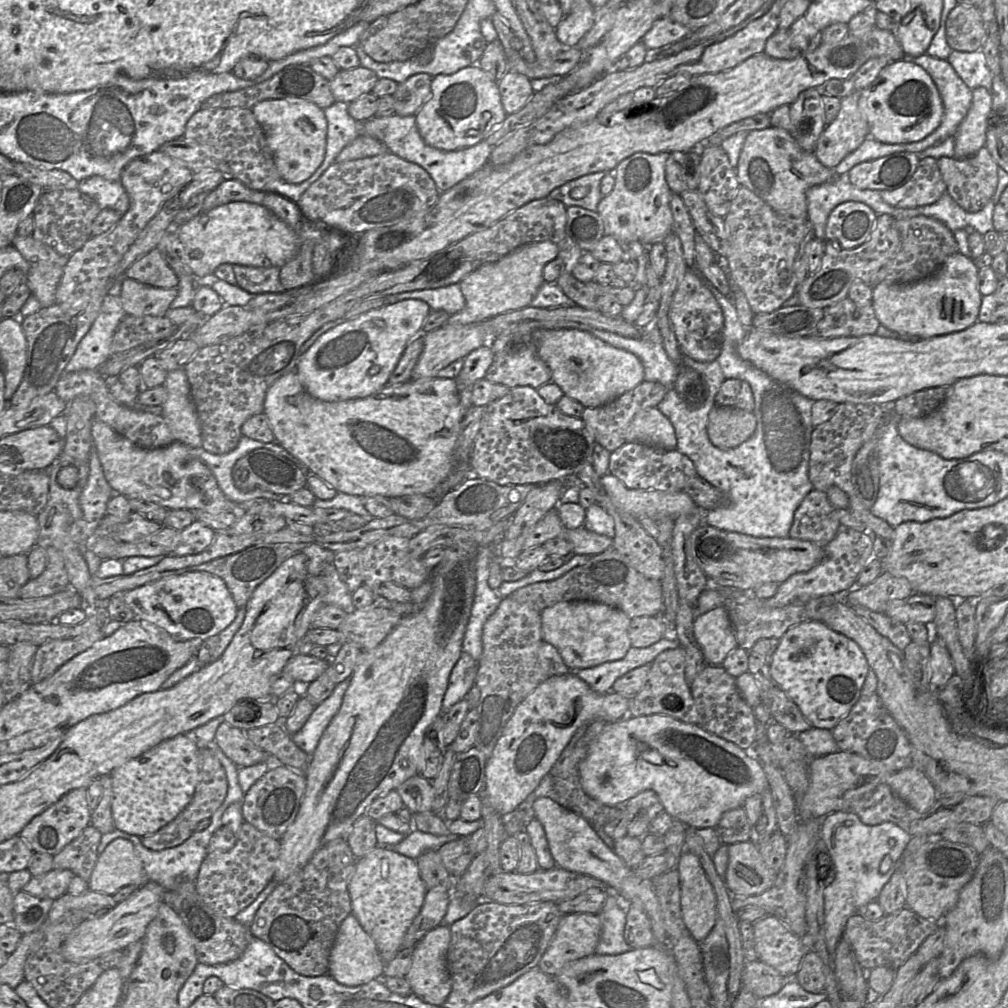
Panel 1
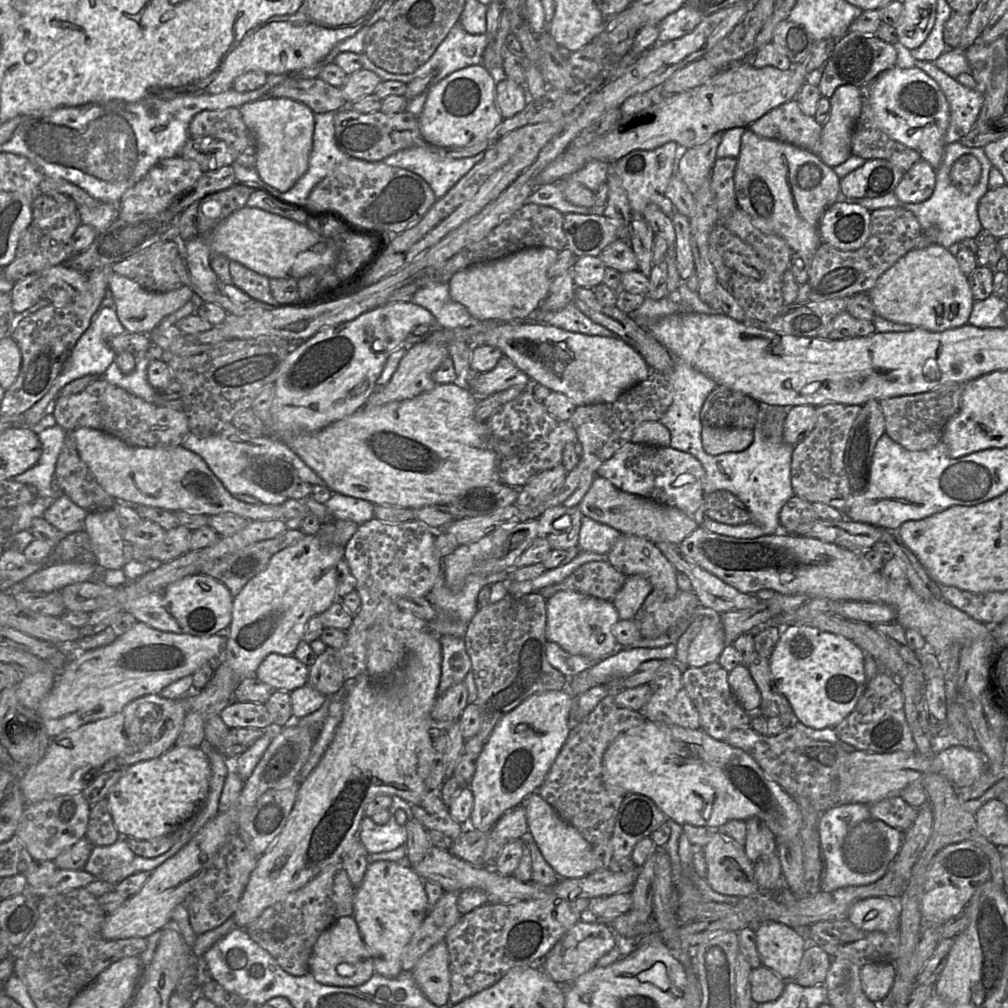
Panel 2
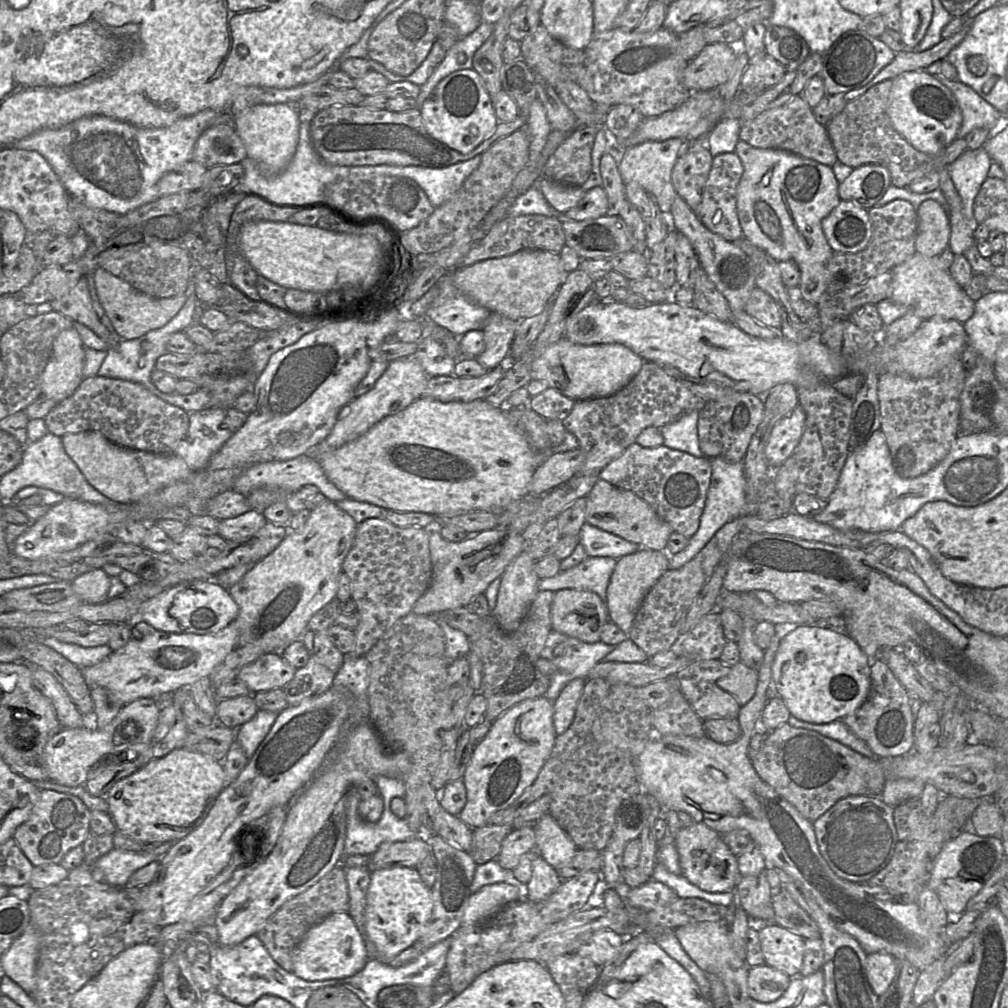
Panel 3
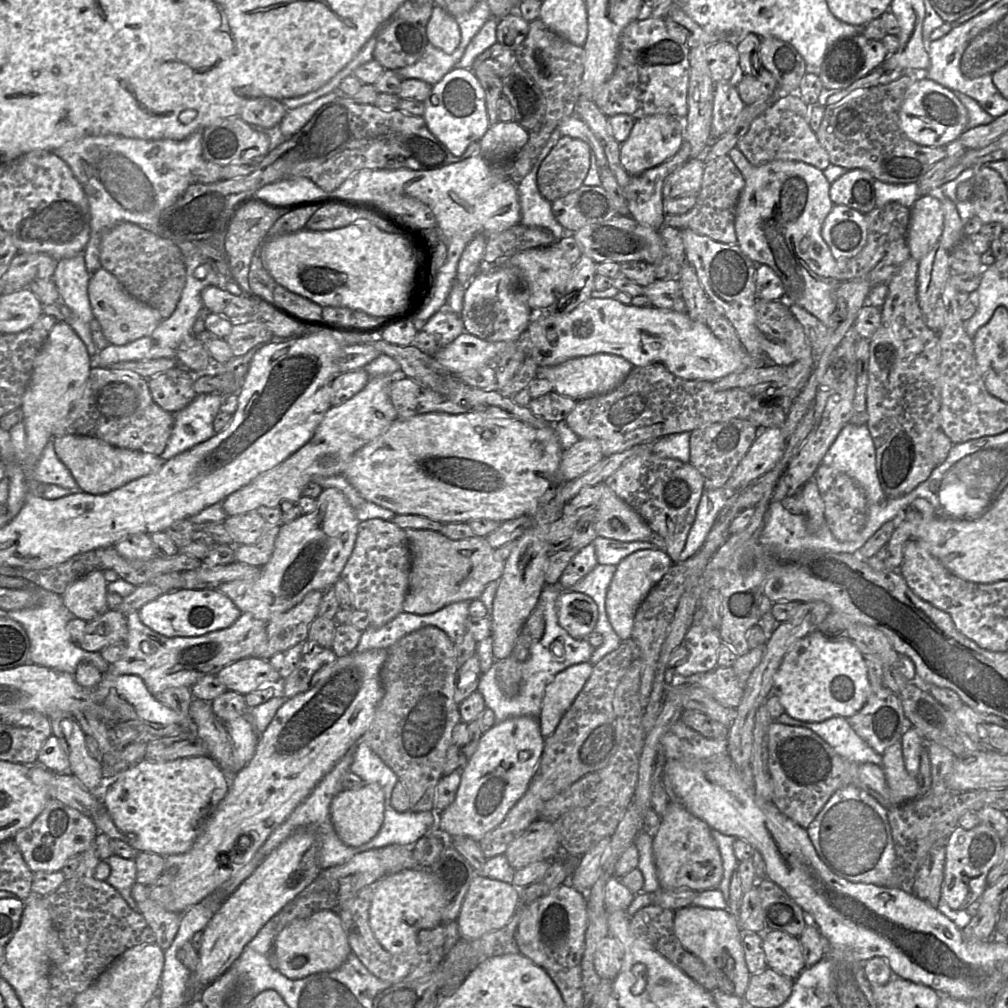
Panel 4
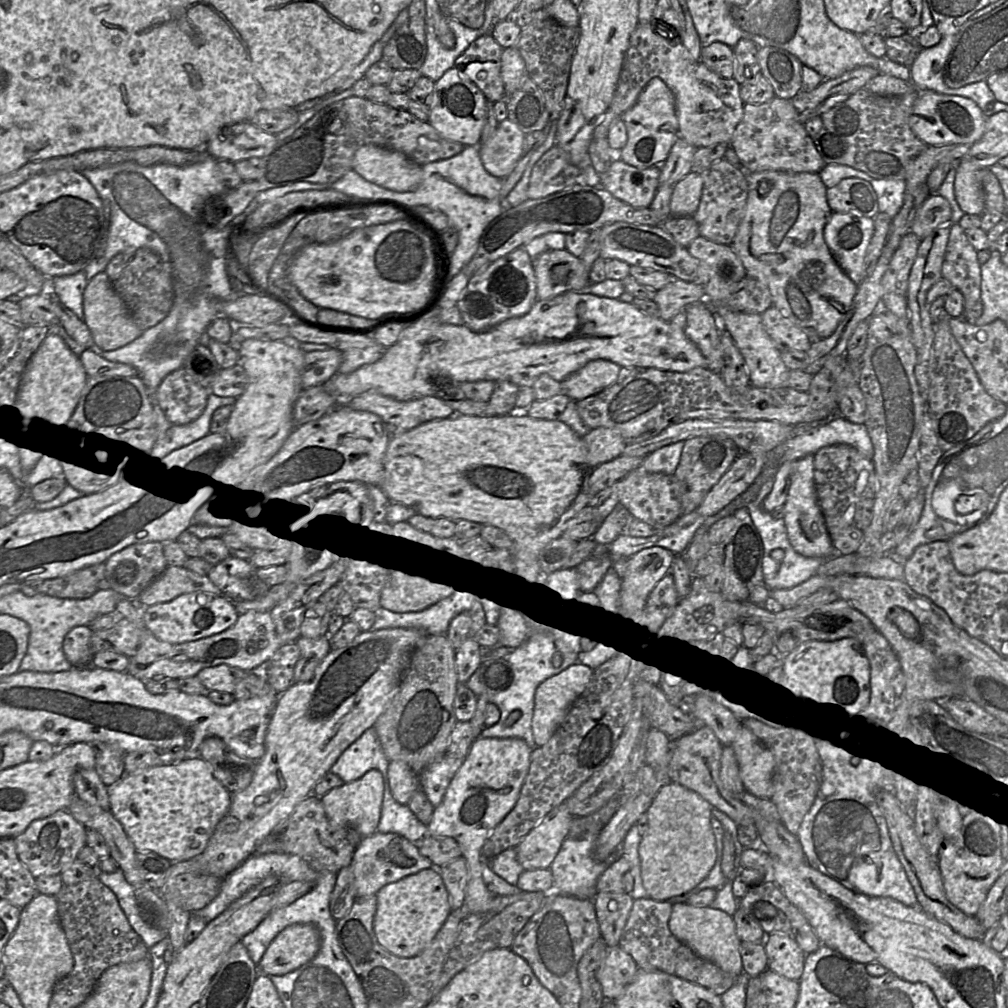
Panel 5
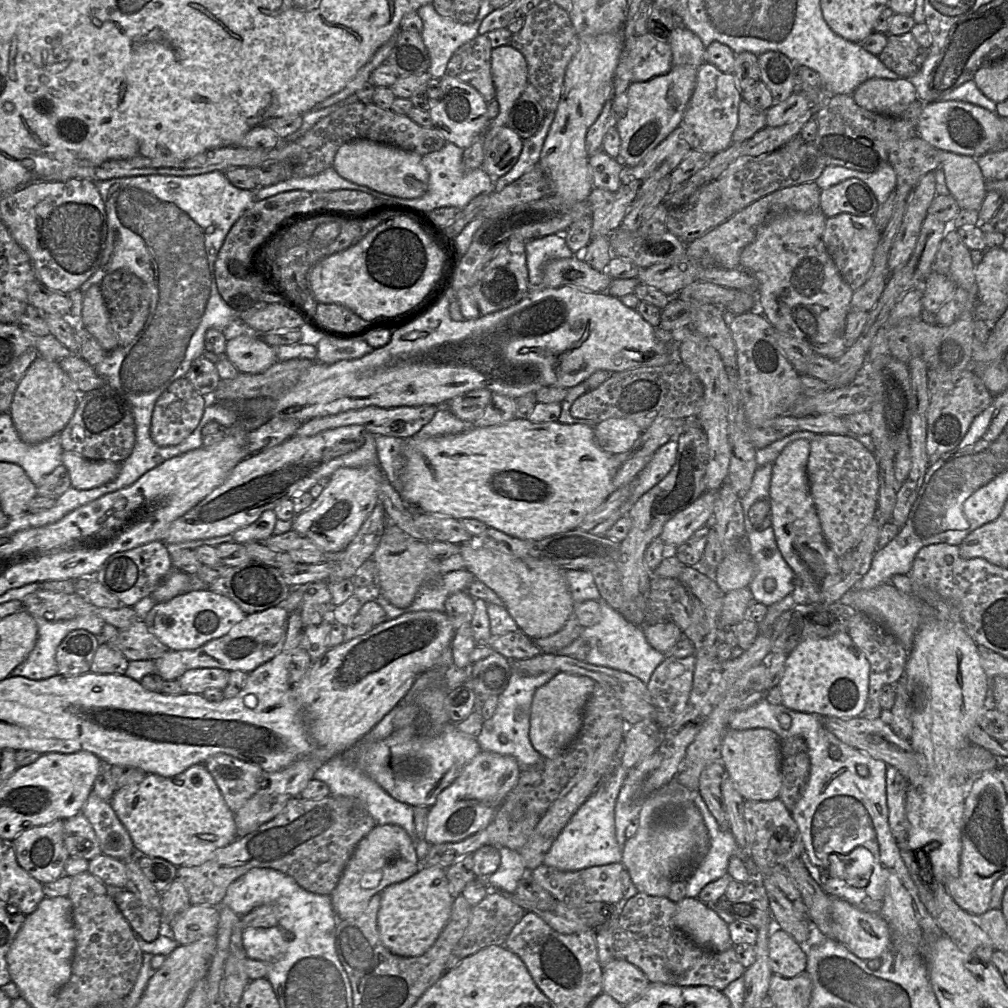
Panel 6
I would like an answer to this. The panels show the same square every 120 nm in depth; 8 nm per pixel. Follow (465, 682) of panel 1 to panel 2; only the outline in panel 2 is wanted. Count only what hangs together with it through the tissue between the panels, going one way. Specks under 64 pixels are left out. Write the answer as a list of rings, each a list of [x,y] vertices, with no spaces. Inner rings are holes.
[[[437,635],[441,644],[442,663],[438,696],[451,686],[463,682],[472,670],[464,638],[451,635]]]

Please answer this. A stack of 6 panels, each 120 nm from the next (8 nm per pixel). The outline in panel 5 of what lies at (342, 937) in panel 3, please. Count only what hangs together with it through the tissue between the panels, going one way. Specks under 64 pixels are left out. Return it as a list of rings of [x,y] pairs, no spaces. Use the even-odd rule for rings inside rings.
[[[311,924],[284,928],[267,948],[258,968],[265,975],[284,975],[309,962],[318,953],[321,937]]]

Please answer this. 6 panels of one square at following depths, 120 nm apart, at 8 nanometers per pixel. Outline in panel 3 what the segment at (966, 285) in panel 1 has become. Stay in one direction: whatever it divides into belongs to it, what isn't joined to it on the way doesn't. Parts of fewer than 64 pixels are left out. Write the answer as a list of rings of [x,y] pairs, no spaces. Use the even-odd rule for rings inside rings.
[[[915,252],[908,260],[892,270],[890,297],[893,301],[906,306],[909,311],[923,320],[934,316],[965,323],[975,311],[975,301],[957,284],[946,269],[939,256],[927,257]]]

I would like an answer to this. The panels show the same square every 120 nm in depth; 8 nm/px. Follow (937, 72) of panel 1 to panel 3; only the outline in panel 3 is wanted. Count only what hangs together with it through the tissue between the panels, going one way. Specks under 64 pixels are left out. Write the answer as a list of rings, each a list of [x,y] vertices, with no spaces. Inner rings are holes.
[[[940,74],[931,76],[951,91],[960,107],[962,124],[958,130],[957,138],[965,138],[976,128],[996,131],[1000,127],[1003,122],[1002,113],[979,96],[971,87],[959,81],[951,81]]]

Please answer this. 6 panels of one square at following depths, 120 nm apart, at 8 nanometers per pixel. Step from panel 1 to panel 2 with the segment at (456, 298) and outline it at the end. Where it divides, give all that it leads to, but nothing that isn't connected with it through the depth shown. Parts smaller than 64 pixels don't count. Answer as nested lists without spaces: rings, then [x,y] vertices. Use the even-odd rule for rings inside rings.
[[[449,283],[421,286],[412,303],[427,309],[442,328],[469,327],[482,321],[473,317],[461,303],[452,300]]]

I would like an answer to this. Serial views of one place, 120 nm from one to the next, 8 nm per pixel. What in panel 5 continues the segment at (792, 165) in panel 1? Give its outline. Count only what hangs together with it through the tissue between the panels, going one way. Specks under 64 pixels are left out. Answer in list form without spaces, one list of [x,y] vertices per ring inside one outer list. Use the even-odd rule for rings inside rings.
[[[730,146],[723,158],[732,165],[742,168],[748,174],[746,206],[731,244],[746,270],[746,274],[769,289],[772,305],[784,317],[803,329],[814,329],[821,339],[828,338],[850,310],[858,285],[840,268],[824,240],[824,227],[833,213],[827,202],[827,187],[817,173],[750,172],[742,166],[737,154]]]

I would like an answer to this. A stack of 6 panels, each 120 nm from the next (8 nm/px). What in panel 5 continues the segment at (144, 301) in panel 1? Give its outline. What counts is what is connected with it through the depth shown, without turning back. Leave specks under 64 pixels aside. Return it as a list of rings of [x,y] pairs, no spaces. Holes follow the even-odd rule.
[[[104,272],[98,273],[88,281],[83,293],[83,311],[83,321],[92,333],[97,351],[116,350],[132,342],[142,333]]]

